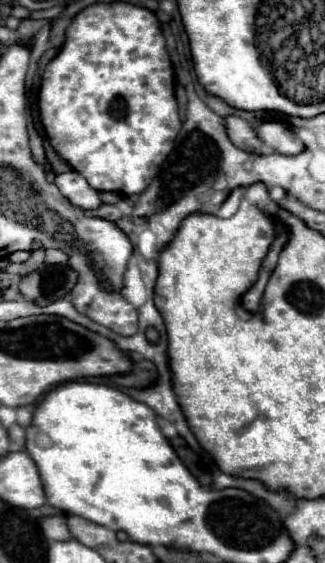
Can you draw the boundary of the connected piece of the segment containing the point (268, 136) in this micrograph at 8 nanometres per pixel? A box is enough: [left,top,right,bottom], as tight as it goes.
[254,122,304,156]

